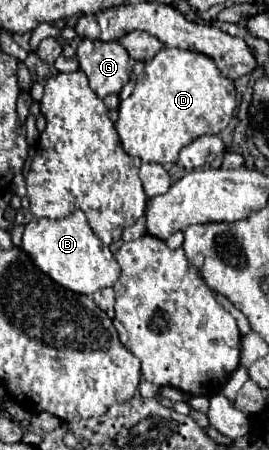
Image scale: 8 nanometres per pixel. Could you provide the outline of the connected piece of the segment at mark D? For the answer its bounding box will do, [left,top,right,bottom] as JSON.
[115,48,235,164]

